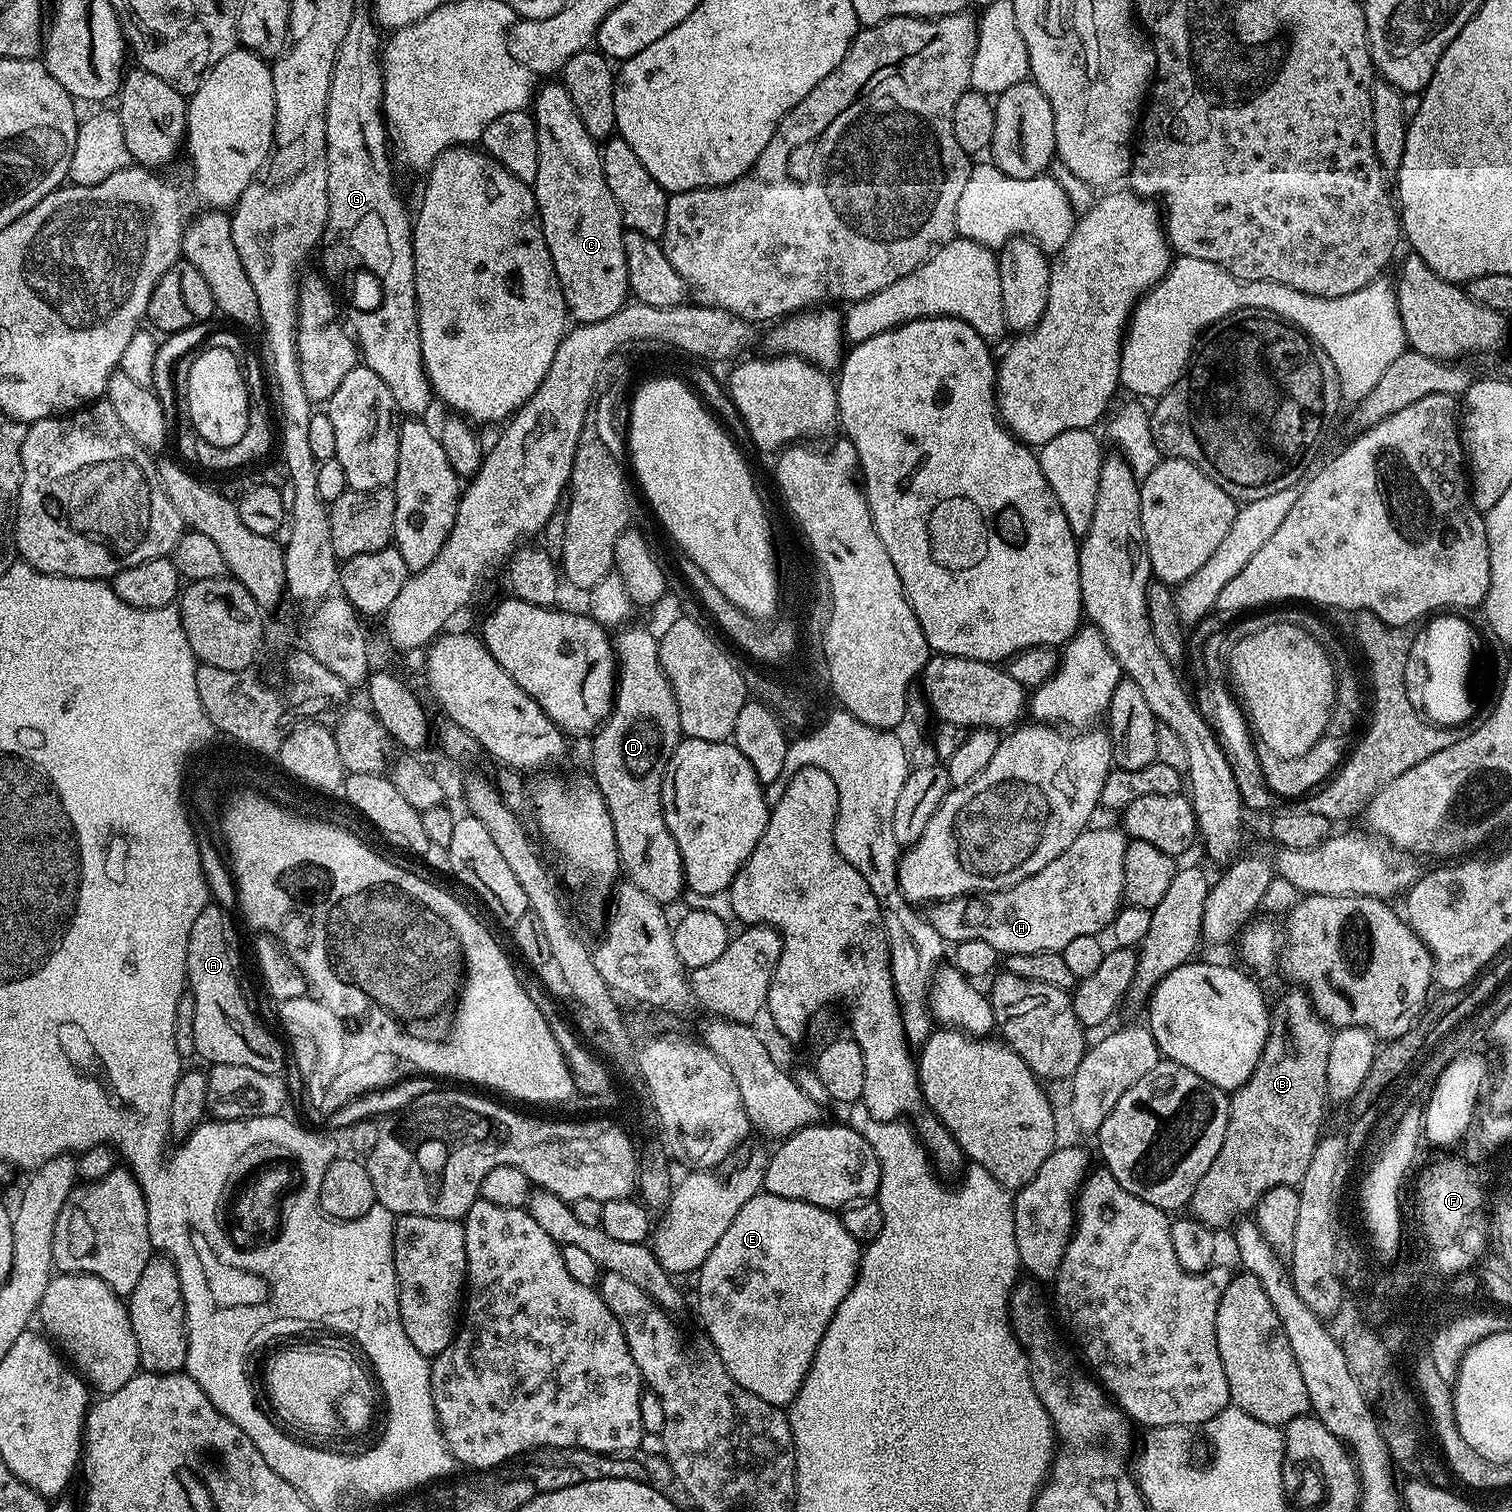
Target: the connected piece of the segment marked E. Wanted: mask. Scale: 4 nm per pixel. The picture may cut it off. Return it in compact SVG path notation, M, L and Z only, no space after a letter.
M763 1190L757 1196L752 1196L750 1202L746 1202L746 1206L742 1206L742 1210L738 1210L738 1214L734 1214L734 1222L730 1222L726 1234L722 1234L722 1238L718 1238L718 1246L714 1246L714 1250L710 1250L706 1262L700 1267L702 1279L694 1292L696 1304L700 1307L700 1320L704 1323L705 1330L708 1331L705 1332L707 1339L712 1341L718 1358L722 1358L722 1366L726 1366L730 1378L734 1378L734 1382L738 1382L738 1386L750 1390L750 1394L758 1394L758 1398L762 1398L762 1402L770 1402L775 1408L791 1405L814 1362L814 1354L826 1334L826 1326L830 1326L842 1298L846 1298L846 1294L850 1294L850 1290L854 1286L861 1255L861 1241L852 1237L850 1230L846 1230L843 1219L835 1211L819 1208L810 1202L778 1198Z

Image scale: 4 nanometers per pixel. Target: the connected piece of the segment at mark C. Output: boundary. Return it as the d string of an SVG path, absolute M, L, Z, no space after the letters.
M544 82L535 89L530 111L538 134L538 178L534 185L540 225L554 262L569 317L581 324L610 318L630 296L624 219L602 174L601 145L582 126L563 83Z

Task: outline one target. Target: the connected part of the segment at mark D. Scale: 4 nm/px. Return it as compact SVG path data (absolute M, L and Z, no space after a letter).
M624 626L615 633L614 647L618 661L616 694L612 697L612 712L604 719L591 737L592 769L590 775L596 781L598 790L608 807L608 813L616 835L616 849L620 855L620 866L627 883L638 886L642 894L648 894L661 906L668 906L671 900L679 901L685 891L684 867L678 854L678 846L664 821L662 806L662 782L664 771L682 739L678 704L674 690L660 665L657 637L644 628Z

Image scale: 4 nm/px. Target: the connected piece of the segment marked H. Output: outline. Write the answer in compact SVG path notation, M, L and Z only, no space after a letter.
M1089 827L1054 862L1050 862L1038 874L1010 886L1005 892L986 892L975 896L959 896L953 900L942 900L931 905L926 912L929 924L938 930L945 942L953 945L970 942L970 938L978 938L978 942L986 942L994 946L998 954L1005 957L1014 954L1038 954L1039 952L1063 953L1074 938L1100 936L1111 925L1113 918L1122 907L1124 900L1124 863L1126 850L1130 843L1119 827Z

